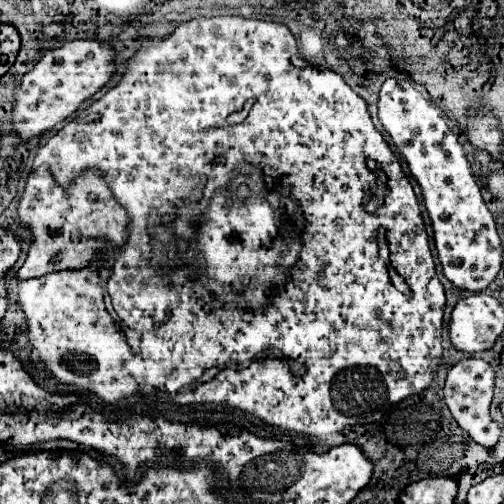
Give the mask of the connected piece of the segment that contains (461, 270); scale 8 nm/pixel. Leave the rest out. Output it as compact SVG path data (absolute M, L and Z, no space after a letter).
M388 79L382 89L380 89L380 101L378 101L378 115L384 125L384 129L390 133L396 149L404 157L404 161L410 165L412 175L422 187L424 193L424 203L432 219L434 227L434 241L436 241L436 251L438 259L442 263L444 275L448 281L452 281L458 289L466 291L482 291L486 289L498 275L500 265L502 265L502 245L500 237L496 233L496 223L492 219L492 213L488 211L480 187L476 185L470 163L464 157L464 149L458 143L458 137L450 131L446 121L442 119L440 111L426 101L408 81L398 81L398 79Z

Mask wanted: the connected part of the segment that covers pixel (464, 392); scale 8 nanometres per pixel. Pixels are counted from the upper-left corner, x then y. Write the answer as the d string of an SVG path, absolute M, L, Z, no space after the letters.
M462 359L454 367L448 369L444 399L446 405L456 419L456 423L480 445L494 447L500 439L500 425L490 417L490 403L492 403L492 389L494 389L494 371L482 359Z

